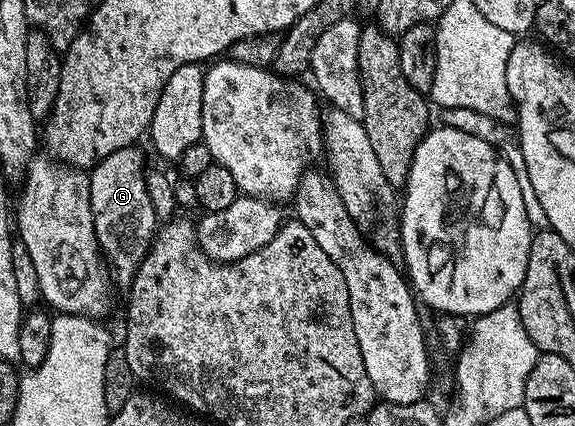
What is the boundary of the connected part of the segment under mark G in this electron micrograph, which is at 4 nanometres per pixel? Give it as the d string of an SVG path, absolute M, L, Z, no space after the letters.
M127 146L91 167L90 208L94 216L99 251L103 255L111 277L124 288L131 287L141 260L148 255L152 239L156 236L158 219L147 191L144 154L136 146Z

